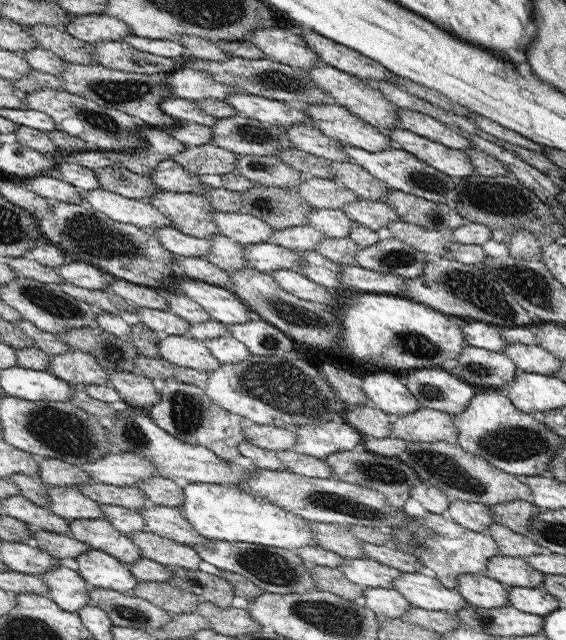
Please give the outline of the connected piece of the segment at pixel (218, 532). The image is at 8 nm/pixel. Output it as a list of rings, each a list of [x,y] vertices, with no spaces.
[[[190,483],[182,489],[182,494],[183,504],[178,509],[206,539],[251,543],[290,551],[317,544],[308,521],[277,505],[269,504],[265,498],[239,492],[237,488],[229,488],[228,485],[206,483]]]

